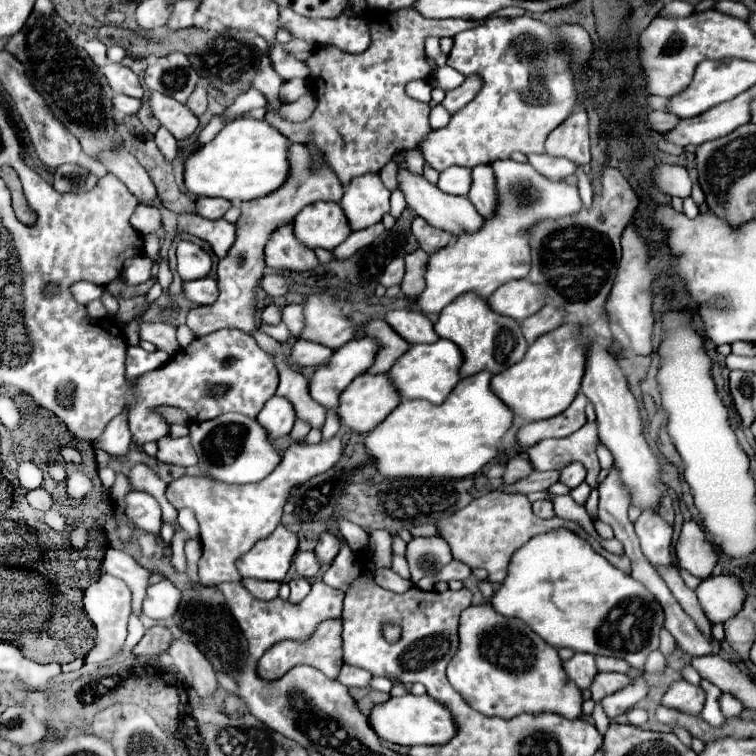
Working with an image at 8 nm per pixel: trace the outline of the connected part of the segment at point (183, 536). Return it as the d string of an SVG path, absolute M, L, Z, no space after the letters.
M184 530L176 532L176 534L174 534L174 538L172 538L172 564L174 564L174 568L176 568L178 572L186 572L184 544L186 544L186 540L188 540L188 538L190 538L190 536L188 536Z

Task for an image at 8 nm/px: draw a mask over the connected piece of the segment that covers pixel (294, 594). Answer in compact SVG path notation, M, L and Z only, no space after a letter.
M294 578L294 580L290 580L288 582L288 586L290 586L290 602L300 602L300 600L304 600L306 596L308 596L308 592L310 592L310 588L312 588L312 584L306 580L306 578Z

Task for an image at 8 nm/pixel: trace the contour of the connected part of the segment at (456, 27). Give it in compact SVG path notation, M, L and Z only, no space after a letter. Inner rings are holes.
M414 8L366 16L370 22L370 46L362 54L346 54L326 44L308 56L310 78L306 82L318 104L306 122L294 124L282 120L276 111L268 108L270 112L266 112L266 122L282 130L290 142L306 142L306 136L312 136L342 184L368 172L380 172L400 150L420 149L422 138L432 130L428 124L430 106L406 96L404 86L410 80L428 80L433 74L424 56L424 40L428 36L453 38L458 32L482 24L460 18L428 20Z

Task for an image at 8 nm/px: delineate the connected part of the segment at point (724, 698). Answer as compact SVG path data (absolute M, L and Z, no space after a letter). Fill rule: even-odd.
M722 693L719 698L719 704L725 717L740 716L743 706L740 701L730 694Z

